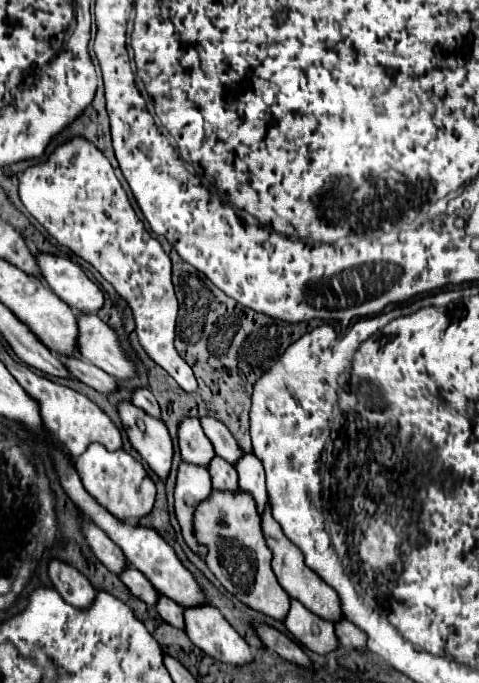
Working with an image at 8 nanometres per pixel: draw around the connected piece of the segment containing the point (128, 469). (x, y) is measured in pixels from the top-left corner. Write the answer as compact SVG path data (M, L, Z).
M90 444L88 450L76 460L76 472L78 472L86 492L92 498L96 498L96 502L100 506L104 506L118 520L136 522L152 512L156 486L148 478L142 464L136 462L128 452L124 452L124 450L108 452L102 444Z

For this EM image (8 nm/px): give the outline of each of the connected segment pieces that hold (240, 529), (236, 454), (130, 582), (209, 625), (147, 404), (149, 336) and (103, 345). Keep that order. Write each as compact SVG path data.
M218 492L202 502L194 514L194 534L198 542L208 546L206 564L220 584L248 608L262 612L268 618L284 622L290 610L290 596L278 584L270 568L270 548L262 534L260 516L248 492Z
M206 416L206 418L200 418L200 422L202 422L202 428L204 428L206 436L210 438L216 454L218 454L220 458L224 458L226 462L230 462L230 464L238 462L238 458L240 458L244 452L240 450L238 442L236 442L234 436L230 434L230 430L228 430L222 422L218 422L218 420L214 420L214 418L208 418L208 416Z
M128 568L120 580L130 588L130 592L140 598L142 602L146 602L148 606L156 606L158 604L158 592L154 590L154 586L136 570L136 568Z
M212 604L184 608L184 620L188 638L212 658L232 666L246 666L254 662L250 646Z
M146 388L136 390L132 404L138 406L138 408L142 408L152 418L158 418L160 420L160 406L158 406L158 402L156 402L156 398L154 398L154 394L150 390L146 390Z
M74 138L56 148L48 162L20 174L20 198L26 210L50 232L50 236L90 262L104 280L116 288L134 312L136 334L144 350L182 390L194 392L194 372L174 348L178 300L170 280L170 258L132 210L106 156L88 140Z
M78 314L80 352L82 358L102 368L118 380L132 380L138 376L136 364L128 358L116 332L96 314Z

